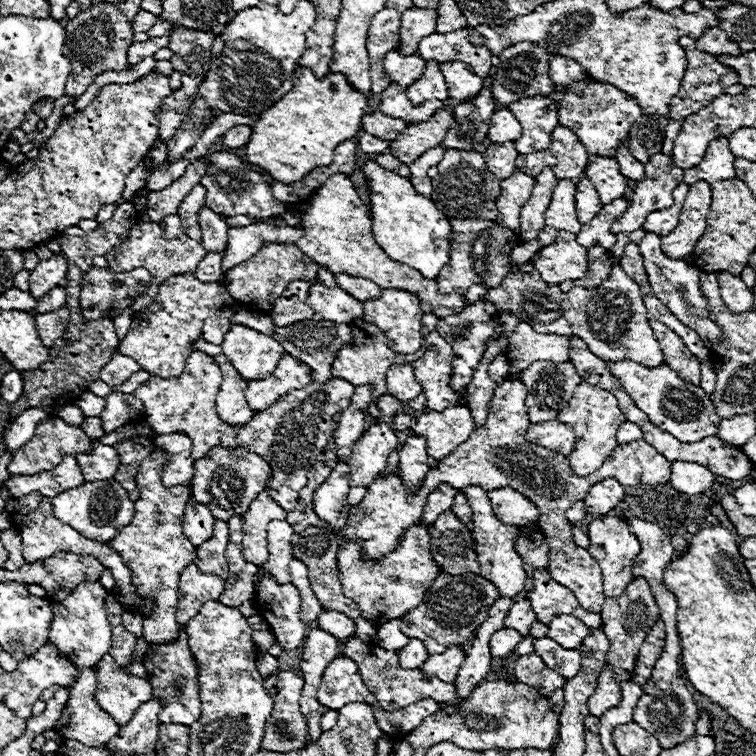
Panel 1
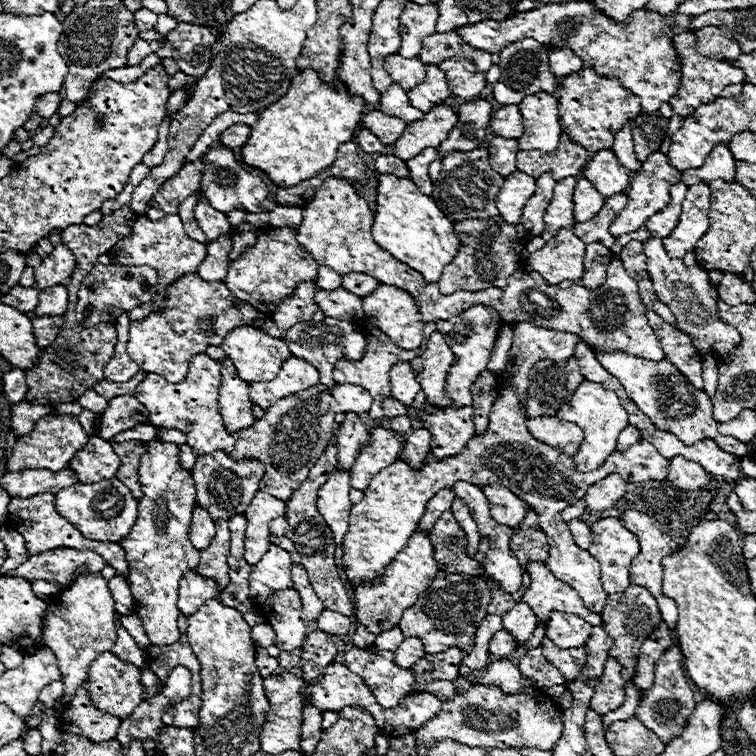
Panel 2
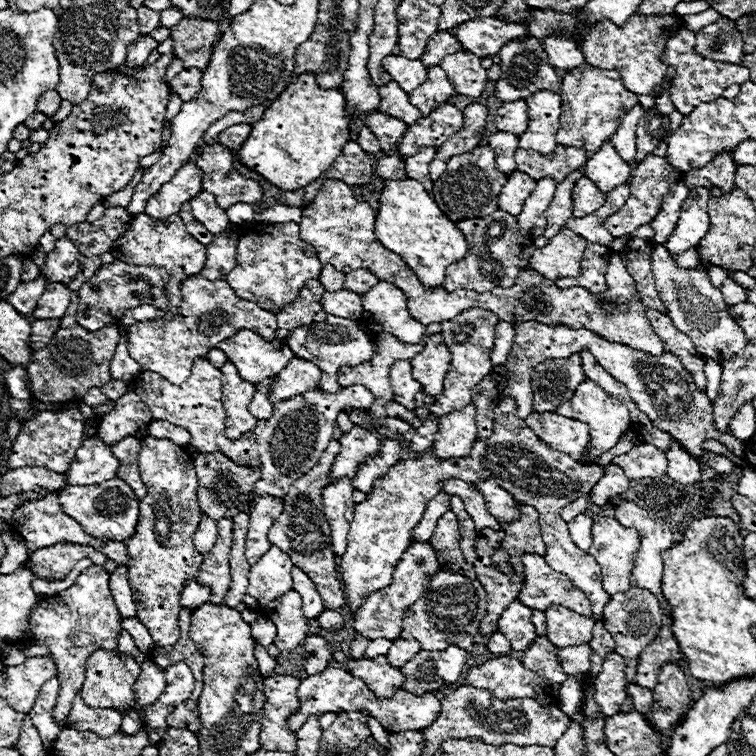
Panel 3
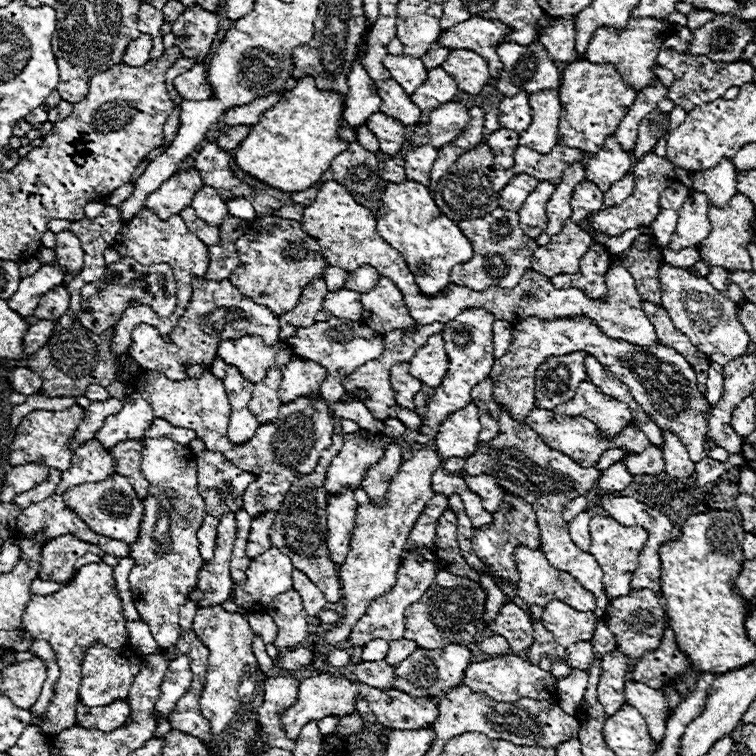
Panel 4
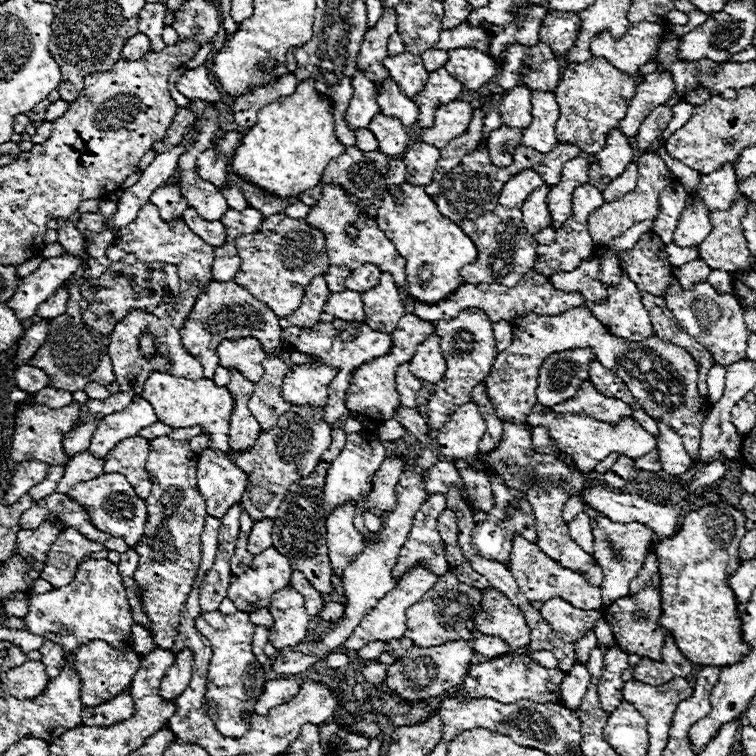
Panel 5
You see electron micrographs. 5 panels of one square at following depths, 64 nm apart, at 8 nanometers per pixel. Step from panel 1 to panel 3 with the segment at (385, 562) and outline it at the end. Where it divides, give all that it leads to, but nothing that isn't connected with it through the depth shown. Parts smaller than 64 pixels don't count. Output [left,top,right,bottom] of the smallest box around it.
[354,542,440,640]

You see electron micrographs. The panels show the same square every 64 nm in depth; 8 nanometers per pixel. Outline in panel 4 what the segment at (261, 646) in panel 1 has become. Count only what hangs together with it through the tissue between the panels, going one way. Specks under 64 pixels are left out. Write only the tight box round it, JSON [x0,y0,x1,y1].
[248,614,276,644]

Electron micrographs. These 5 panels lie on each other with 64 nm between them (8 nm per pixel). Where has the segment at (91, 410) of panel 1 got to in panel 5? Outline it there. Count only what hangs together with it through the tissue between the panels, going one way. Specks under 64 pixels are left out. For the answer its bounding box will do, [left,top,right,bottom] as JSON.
[84,382,110,400]

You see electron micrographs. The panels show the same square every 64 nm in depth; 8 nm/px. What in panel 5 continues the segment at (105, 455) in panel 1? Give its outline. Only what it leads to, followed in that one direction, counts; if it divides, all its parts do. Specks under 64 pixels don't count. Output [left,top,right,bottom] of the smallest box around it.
[58,452,104,494]

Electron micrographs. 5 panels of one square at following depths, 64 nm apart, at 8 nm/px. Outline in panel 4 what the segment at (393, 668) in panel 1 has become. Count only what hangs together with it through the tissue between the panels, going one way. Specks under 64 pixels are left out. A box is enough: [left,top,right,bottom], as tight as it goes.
[354,660,394,690]

